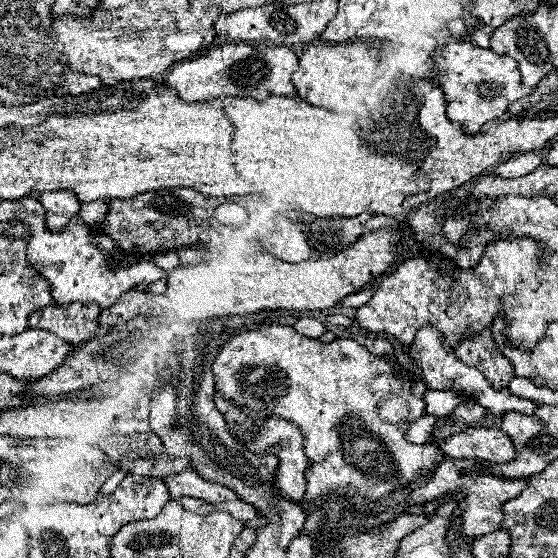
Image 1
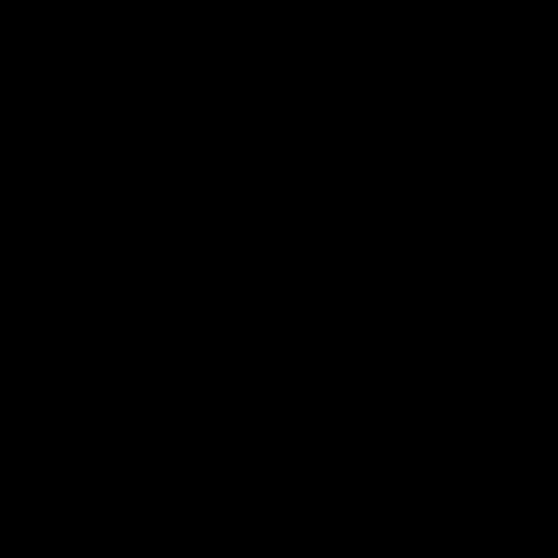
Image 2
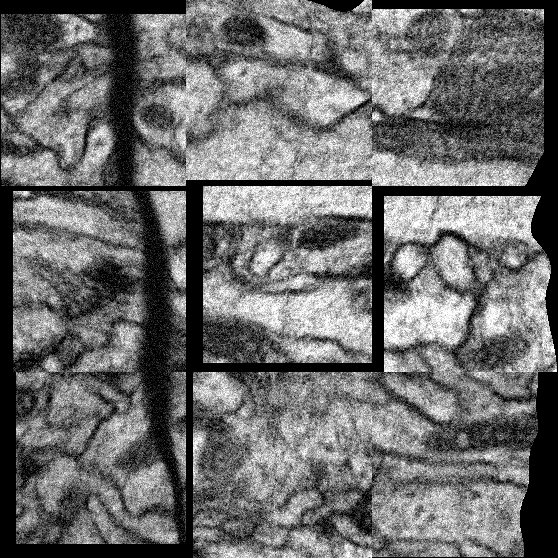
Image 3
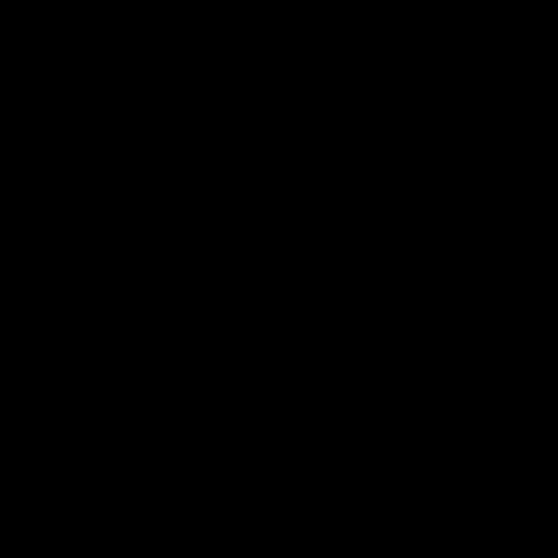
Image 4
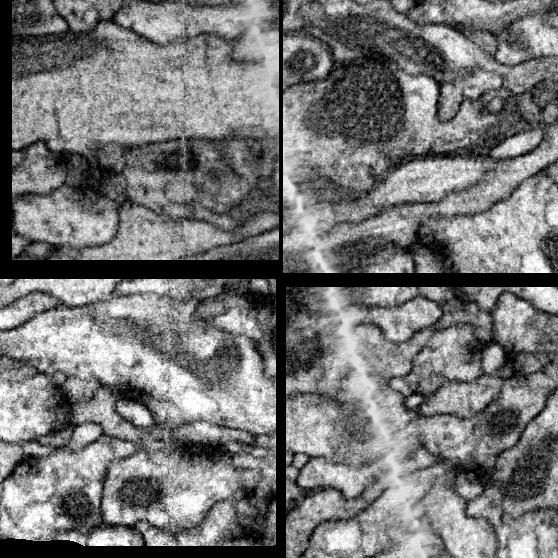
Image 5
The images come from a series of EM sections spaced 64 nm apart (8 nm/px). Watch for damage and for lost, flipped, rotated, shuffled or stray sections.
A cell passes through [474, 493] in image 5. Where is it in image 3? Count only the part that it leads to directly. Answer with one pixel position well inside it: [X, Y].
[25, 499]

